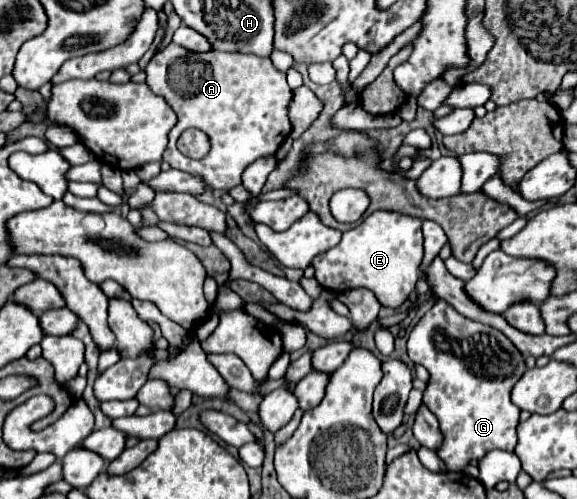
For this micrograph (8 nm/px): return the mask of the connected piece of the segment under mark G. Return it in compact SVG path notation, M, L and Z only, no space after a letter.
M439 299L413 327L407 349L411 361L421 363L431 375L423 403L439 419L445 443L437 455L447 465L447 471L459 473L469 461L479 461L493 449L515 449L519 409L511 403L509 393L521 379L525 361L501 331L469 321Z

